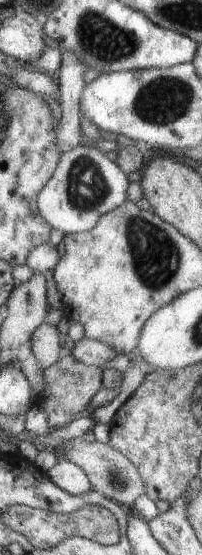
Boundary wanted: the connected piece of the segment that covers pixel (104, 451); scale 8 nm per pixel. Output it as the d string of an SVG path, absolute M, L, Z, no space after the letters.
M74 438L58 445L55 452L60 458L77 464L78 468L84 471L90 483L90 490L116 501L119 505L131 509L136 497L145 494L145 486L135 466L123 454L107 444L96 440L87 443L81 438Z

